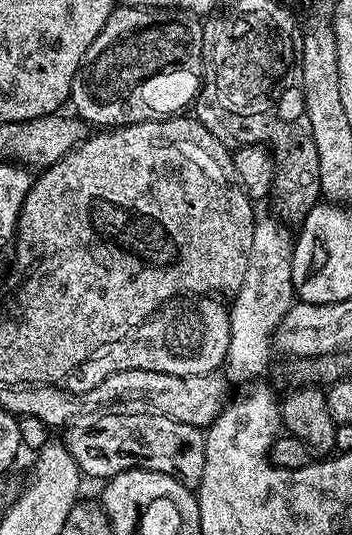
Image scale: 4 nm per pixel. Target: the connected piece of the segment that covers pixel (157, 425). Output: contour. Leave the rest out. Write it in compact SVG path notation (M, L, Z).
M103 412L98 415L88 426L79 426L83 424L71 424L66 427L65 433L67 435L61 438L67 451L73 456L73 460L79 465L80 475L86 476L87 474L91 478L100 478L100 480L106 480L112 478L114 474L120 474L126 470L152 470L153 472L161 472L165 476L175 478L181 485L197 488L201 484L201 476L205 472L205 434L202 429L193 424L181 424L181 420L173 420L169 416L161 416L160 414L145 414L142 412Z

